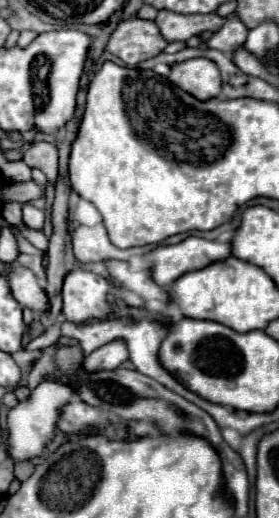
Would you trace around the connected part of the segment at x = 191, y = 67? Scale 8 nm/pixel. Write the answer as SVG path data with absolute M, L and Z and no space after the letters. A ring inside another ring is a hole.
M187 59L175 63L169 79L199 101L213 99L221 91L221 75L211 59Z

